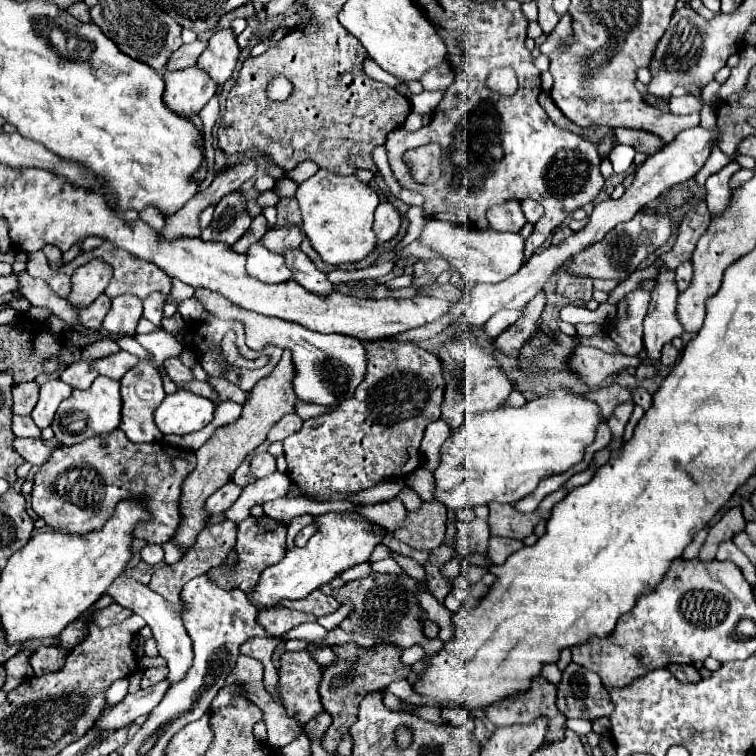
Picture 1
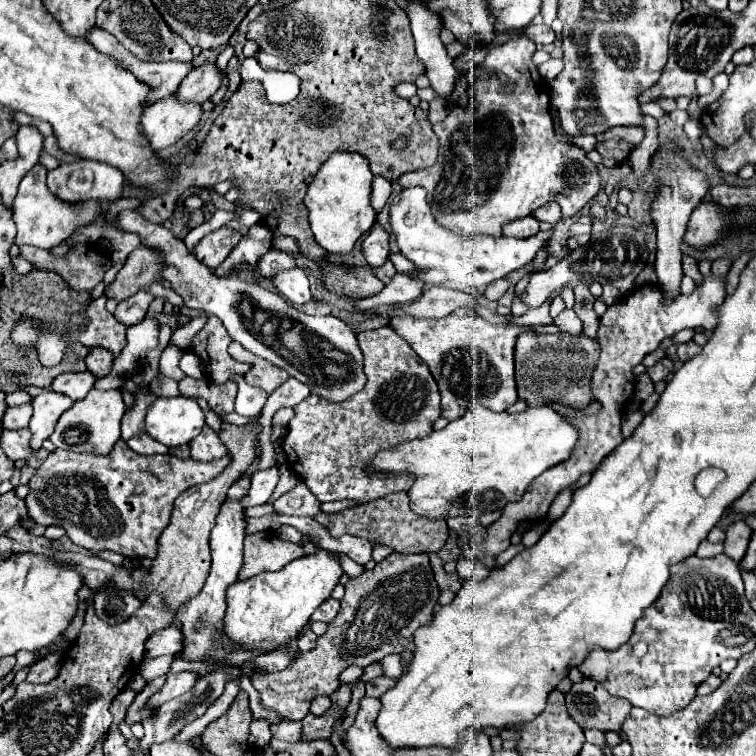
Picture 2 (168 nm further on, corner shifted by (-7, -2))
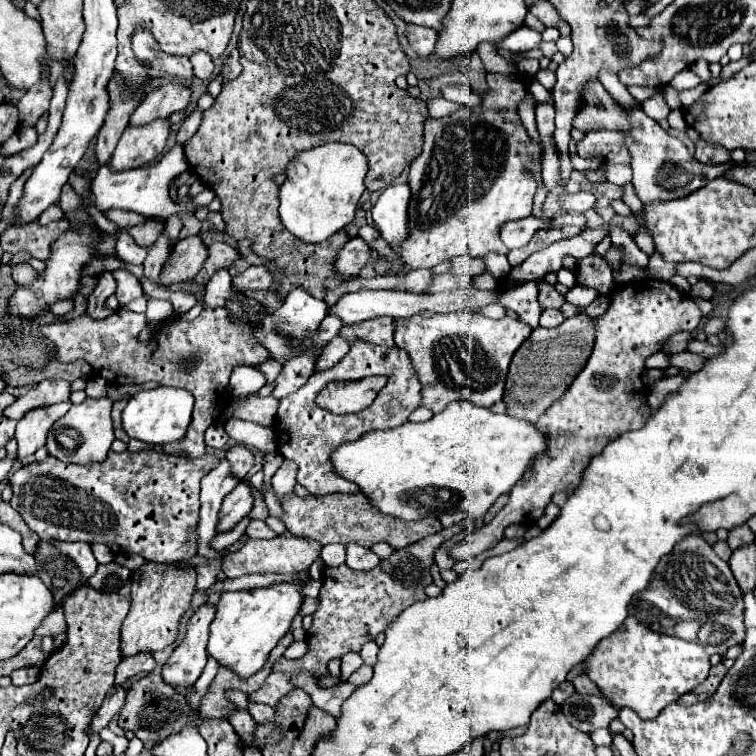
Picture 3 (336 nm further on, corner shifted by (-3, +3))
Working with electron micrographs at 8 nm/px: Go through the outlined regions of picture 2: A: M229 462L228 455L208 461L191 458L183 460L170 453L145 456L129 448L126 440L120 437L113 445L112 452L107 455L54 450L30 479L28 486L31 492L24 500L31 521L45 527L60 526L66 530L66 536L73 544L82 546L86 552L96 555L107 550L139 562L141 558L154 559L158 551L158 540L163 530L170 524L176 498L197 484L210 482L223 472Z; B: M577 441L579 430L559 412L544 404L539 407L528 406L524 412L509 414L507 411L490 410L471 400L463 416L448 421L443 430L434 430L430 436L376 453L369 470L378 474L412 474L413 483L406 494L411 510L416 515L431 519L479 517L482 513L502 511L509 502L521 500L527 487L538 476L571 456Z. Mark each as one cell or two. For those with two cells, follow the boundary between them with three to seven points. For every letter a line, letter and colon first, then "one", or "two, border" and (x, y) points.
A: one
B: one

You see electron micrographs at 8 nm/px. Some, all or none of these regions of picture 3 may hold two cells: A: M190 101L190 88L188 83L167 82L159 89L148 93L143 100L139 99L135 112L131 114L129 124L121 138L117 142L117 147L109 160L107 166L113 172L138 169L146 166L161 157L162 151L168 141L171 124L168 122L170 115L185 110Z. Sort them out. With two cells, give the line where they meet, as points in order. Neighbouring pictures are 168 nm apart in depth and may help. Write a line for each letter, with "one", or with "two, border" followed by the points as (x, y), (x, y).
A: two, border (167, 118), (157, 118), (146, 124), (128, 126)

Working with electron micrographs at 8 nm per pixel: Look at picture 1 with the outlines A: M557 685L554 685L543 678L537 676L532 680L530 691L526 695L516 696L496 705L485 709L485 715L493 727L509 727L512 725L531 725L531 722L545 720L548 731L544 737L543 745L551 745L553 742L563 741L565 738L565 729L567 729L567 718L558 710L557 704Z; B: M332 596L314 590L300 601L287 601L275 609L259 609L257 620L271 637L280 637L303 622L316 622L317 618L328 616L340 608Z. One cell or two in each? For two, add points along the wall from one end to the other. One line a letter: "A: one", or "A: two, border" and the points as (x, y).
A: one
B: two, border (284, 605), (306, 613), (312, 613), (317, 617)

